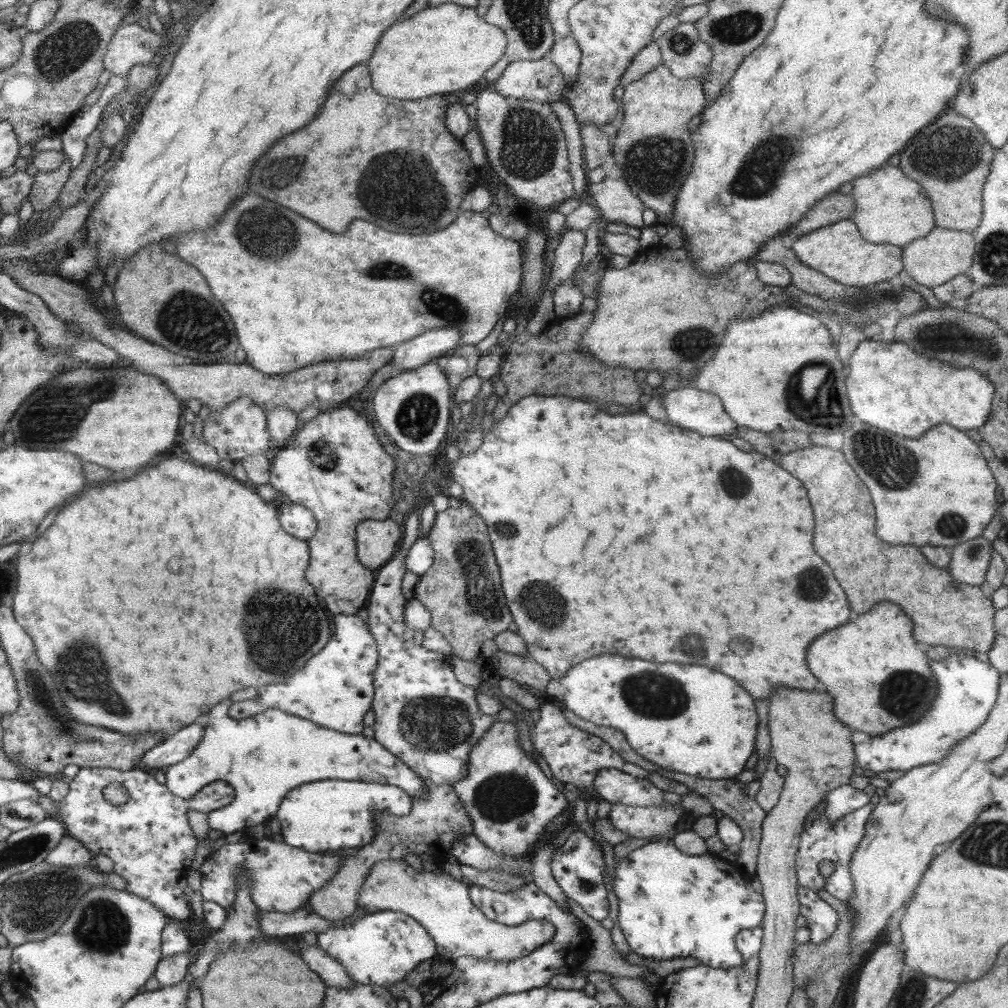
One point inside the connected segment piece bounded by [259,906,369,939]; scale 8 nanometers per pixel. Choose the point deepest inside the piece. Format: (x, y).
(272, 924)

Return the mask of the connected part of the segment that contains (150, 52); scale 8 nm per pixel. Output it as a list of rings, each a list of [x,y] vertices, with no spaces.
[[[124,22],[120,25],[108,43],[107,51],[103,56],[104,69],[114,76],[124,76],[134,65],[150,64],[155,52],[160,47],[164,38],[154,33],[151,29],[144,29],[139,23]]]

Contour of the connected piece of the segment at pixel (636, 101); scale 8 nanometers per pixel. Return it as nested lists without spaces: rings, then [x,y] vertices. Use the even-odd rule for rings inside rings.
[[[664,64],[644,75],[640,80],[631,82],[624,87],[622,97],[623,114],[618,120],[617,134],[612,141],[610,155],[613,155],[617,168],[623,174],[626,184],[640,197],[646,208],[651,208],[658,214],[671,216],[680,184],[692,168],[694,146],[690,142],[689,123],[692,118],[700,116],[705,109],[705,92],[703,84],[697,78],[678,78]]]

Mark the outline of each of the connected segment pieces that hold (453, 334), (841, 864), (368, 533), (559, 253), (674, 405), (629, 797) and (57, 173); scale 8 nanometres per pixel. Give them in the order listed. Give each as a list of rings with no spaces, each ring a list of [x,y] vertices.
[[[454,328],[428,330],[417,338],[398,343],[391,362],[401,371],[414,370],[458,348],[461,338],[460,331]]]
[[[868,803],[863,808],[858,808],[856,811],[844,815],[836,823],[830,823],[830,819],[826,817],[826,812],[819,810],[814,820],[812,820],[812,824],[810,826],[804,826],[795,856],[797,882],[802,888],[808,888],[808,890],[814,892],[825,888],[826,878],[820,875],[820,871],[818,871],[818,863],[822,862],[822,860],[831,860],[836,864],[836,872],[834,874],[840,874],[842,872],[844,874],[844,888],[850,886],[848,864],[851,863],[853,852],[857,849],[864,836],[866,823],[870,819],[872,808],[873,805]]]
[[[386,518],[361,522],[356,527],[355,536],[357,559],[374,571],[393,557],[402,532],[400,525]]]
[[[566,228],[561,234],[560,243],[555,249],[555,260],[548,280],[548,290],[555,292],[561,284],[567,284],[581,265],[583,248],[586,242],[585,231]]]
[[[680,386],[662,396],[668,422],[694,430],[702,436],[719,437],[732,434],[737,424],[728,418],[716,394],[702,392],[692,386]]]
[[[600,768],[594,777],[594,789],[599,798],[628,806],[660,807],[665,802],[681,804],[680,794],[659,790],[648,779],[611,768]]]
[[[65,156],[65,161],[56,170],[33,172],[35,179],[32,183],[29,199],[35,212],[53,209],[64,183],[69,178],[71,169],[69,158]]]

